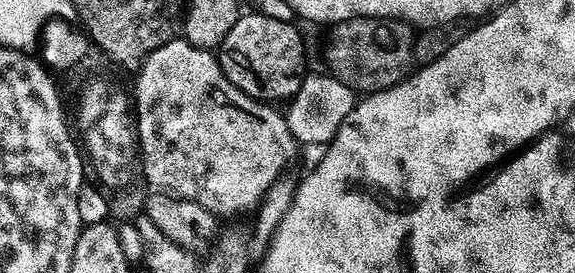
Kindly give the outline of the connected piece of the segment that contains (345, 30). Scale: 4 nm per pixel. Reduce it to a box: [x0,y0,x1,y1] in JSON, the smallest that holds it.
[323,17,417,95]

